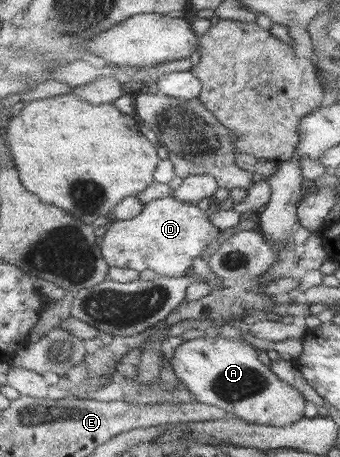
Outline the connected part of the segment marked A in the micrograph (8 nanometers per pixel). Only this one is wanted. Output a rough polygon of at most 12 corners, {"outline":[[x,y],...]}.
{"outline":[[209,331],[171,366],[198,402],[249,423],[301,421],[305,399],[245,340]]}

